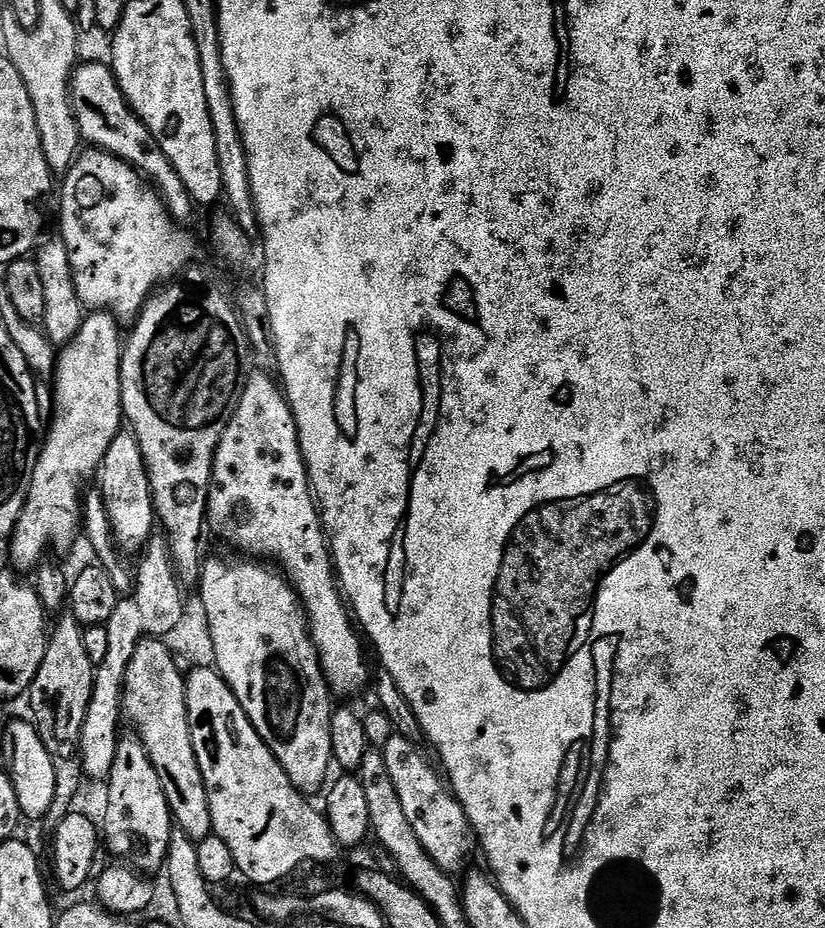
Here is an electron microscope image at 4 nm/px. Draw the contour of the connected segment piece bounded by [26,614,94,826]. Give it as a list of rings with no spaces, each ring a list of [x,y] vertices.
[[[71,614],[61,615],[60,618],[48,637],[46,658],[26,693],[26,701],[32,707],[30,722],[42,738],[42,746],[46,746],[46,754],[50,754],[50,762],[54,765],[54,802],[50,802],[46,817],[47,823],[52,826],[60,824],[62,818],[73,811],[75,804],[72,803],[80,787],[86,784],[80,743],[94,675],[93,662],[83,646],[84,628]]]

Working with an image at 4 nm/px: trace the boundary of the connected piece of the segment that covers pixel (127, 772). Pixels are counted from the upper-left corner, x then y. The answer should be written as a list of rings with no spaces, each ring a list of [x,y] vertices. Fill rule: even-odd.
[[[121,735],[114,766],[106,781],[108,805],[104,808],[102,820],[102,844],[117,861],[131,866],[141,873],[152,874],[165,867],[168,847],[174,831],[172,811],[166,802],[164,781],[154,766],[146,746],[139,735]]]

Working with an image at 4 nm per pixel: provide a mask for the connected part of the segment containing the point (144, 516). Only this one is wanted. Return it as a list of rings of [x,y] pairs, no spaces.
[[[122,430],[111,442],[100,467],[99,480],[100,493],[111,520],[116,544],[125,553],[139,553],[153,535],[156,519],[148,468],[145,466],[145,459],[142,458],[136,437],[129,431]]]

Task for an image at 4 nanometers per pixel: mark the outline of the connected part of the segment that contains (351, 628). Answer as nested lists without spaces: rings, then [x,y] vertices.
[[[267,371],[254,372],[249,380],[247,377],[243,381],[236,407],[232,409],[232,417],[222,434],[212,463],[212,471],[216,477],[213,477],[208,491],[208,520],[211,527],[213,524],[224,531],[225,538],[234,547],[257,552],[260,555],[257,557],[260,558],[273,556],[281,564],[279,567],[283,575],[296,589],[296,594],[304,605],[304,614],[308,618],[308,635],[312,638],[316,653],[320,655],[320,668],[324,672],[324,679],[328,681],[329,689],[337,697],[348,696],[351,692],[358,691],[364,683],[369,683],[370,669],[364,665],[365,645],[336,579],[330,540],[325,533],[320,509],[308,483],[308,469],[304,466],[304,455],[300,452],[300,439],[296,433],[296,419],[292,407],[288,405],[288,398],[281,385],[273,377],[272,381]]]

